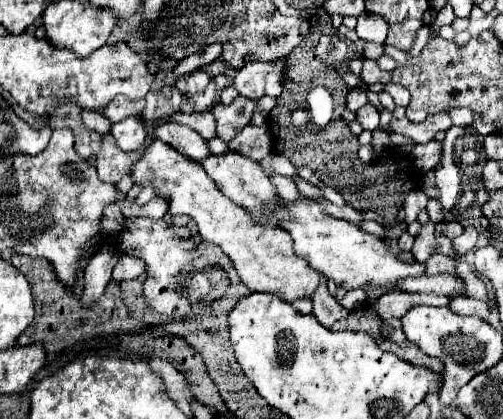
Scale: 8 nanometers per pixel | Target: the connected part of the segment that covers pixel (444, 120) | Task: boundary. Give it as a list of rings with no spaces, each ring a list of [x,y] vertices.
[[[448,113],[432,115],[422,123],[412,123],[406,117],[402,119],[392,119],[390,125],[386,127],[386,133],[398,133],[404,137],[410,137],[414,143],[428,143],[434,139],[438,131],[448,131],[452,127],[452,119]]]

